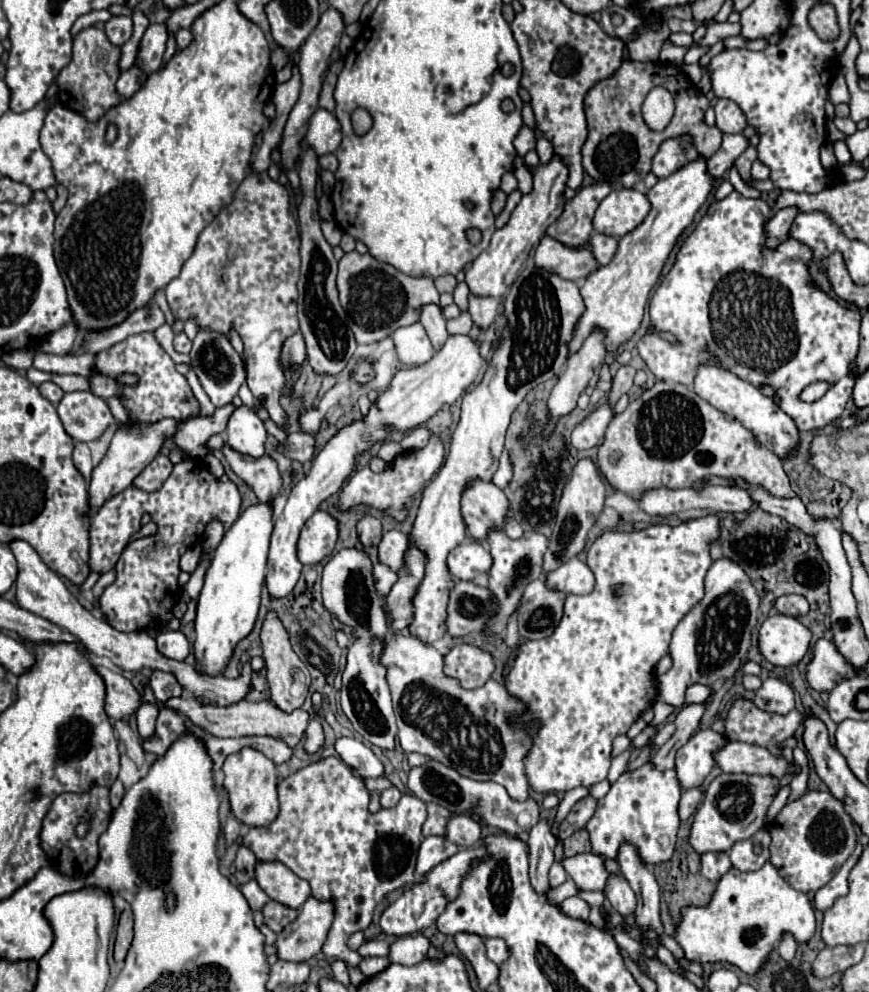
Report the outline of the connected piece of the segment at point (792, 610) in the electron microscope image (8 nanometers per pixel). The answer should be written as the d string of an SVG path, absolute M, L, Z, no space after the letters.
M781 595L775 601L775 609L783 615L793 615L793 617L803 617L809 611L809 603L801 595Z

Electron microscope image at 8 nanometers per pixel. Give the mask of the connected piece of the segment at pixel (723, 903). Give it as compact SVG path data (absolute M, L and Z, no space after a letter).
M767 861L751 873L729 869L717 881L717 889L707 905L681 909L681 921L675 925L673 937L689 961L699 965L731 963L747 975L757 975L785 933L791 933L797 943L805 943L815 935L815 925L815 909L809 897L789 887Z

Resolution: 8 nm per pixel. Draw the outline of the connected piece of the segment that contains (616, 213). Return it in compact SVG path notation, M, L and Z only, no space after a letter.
M615 189L599 203L593 217L593 229L603 235L623 237L633 231L649 213L647 197L635 189Z

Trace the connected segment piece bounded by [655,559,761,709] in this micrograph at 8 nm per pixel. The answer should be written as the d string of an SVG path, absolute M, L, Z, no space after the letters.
M729 559L715 561L705 577L705 597L681 619L671 639L673 667L657 677L657 701L675 709L685 705L685 691L693 683L713 687L719 679L731 679L747 661L761 597L741 567Z

